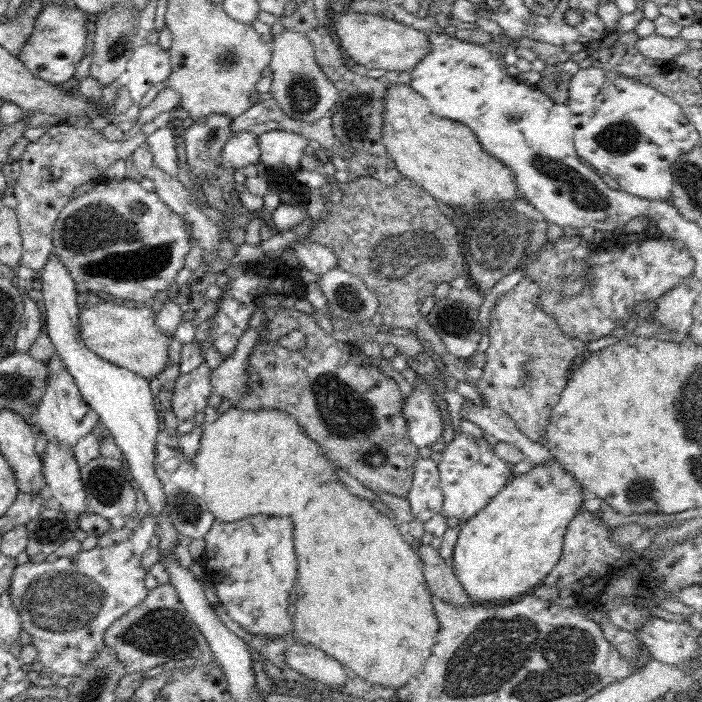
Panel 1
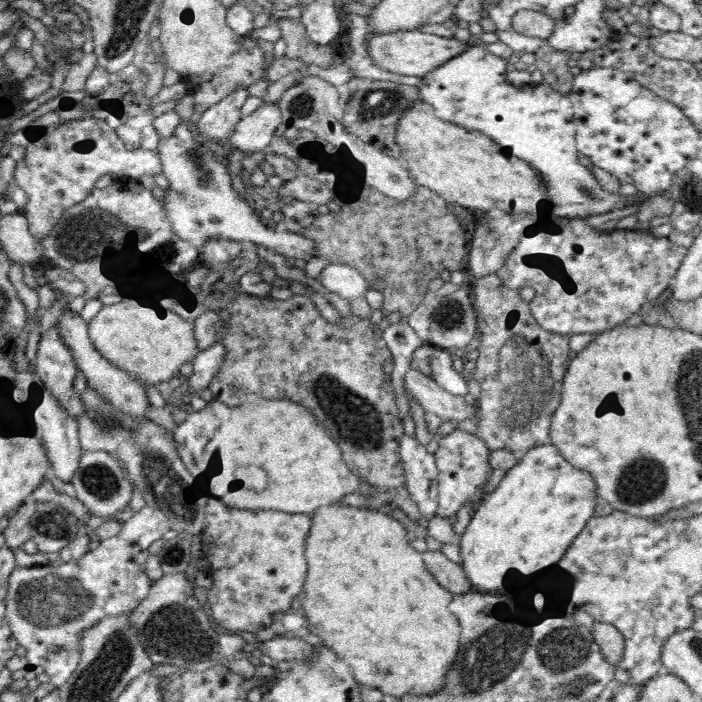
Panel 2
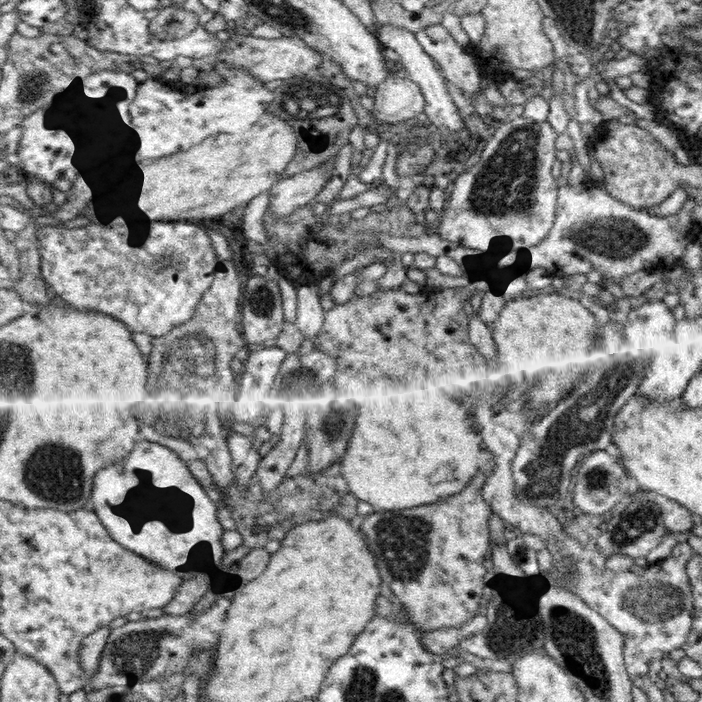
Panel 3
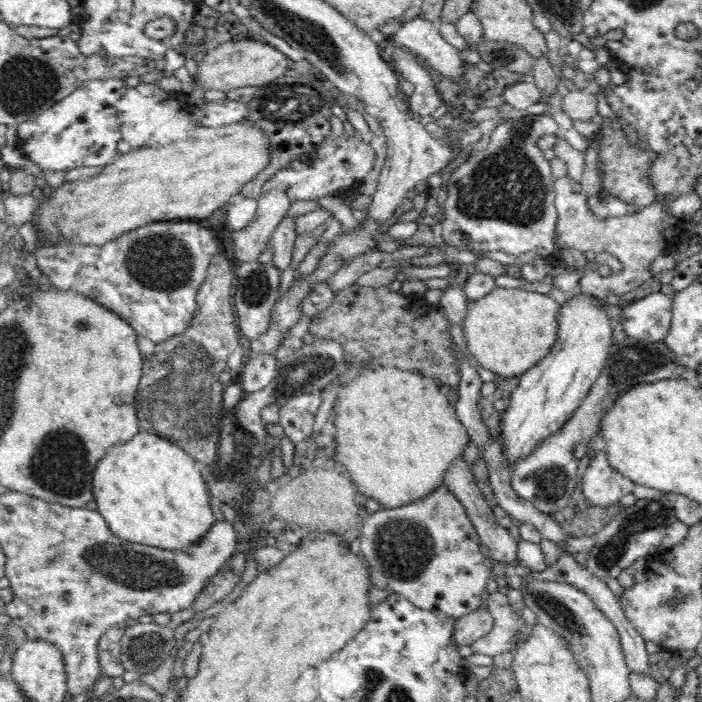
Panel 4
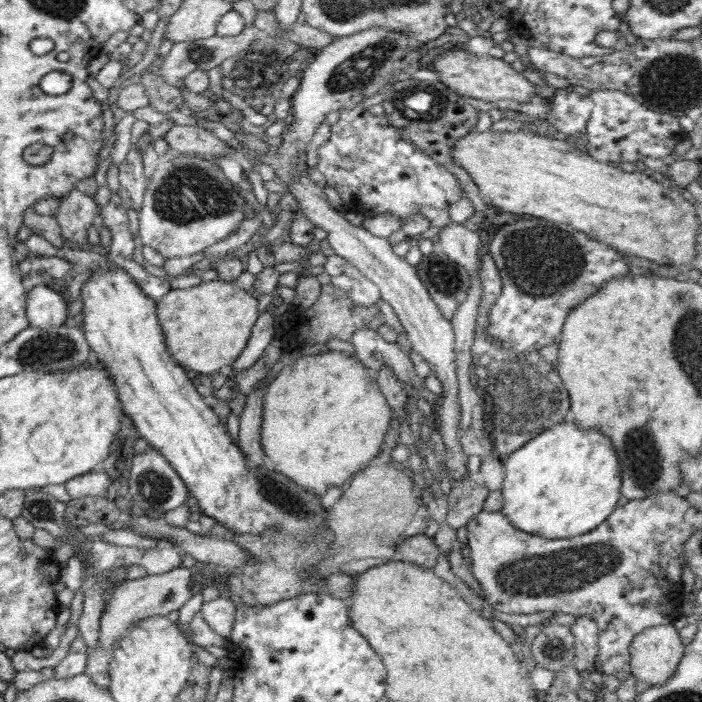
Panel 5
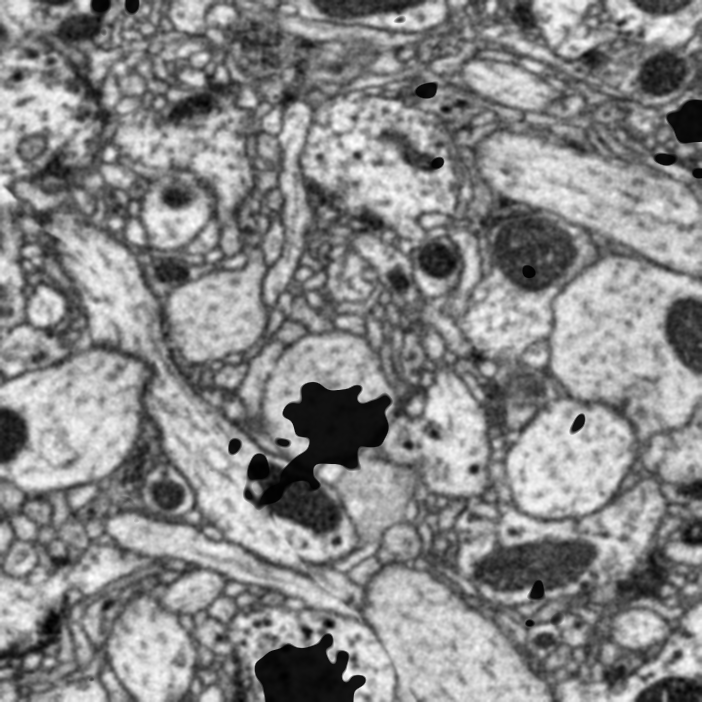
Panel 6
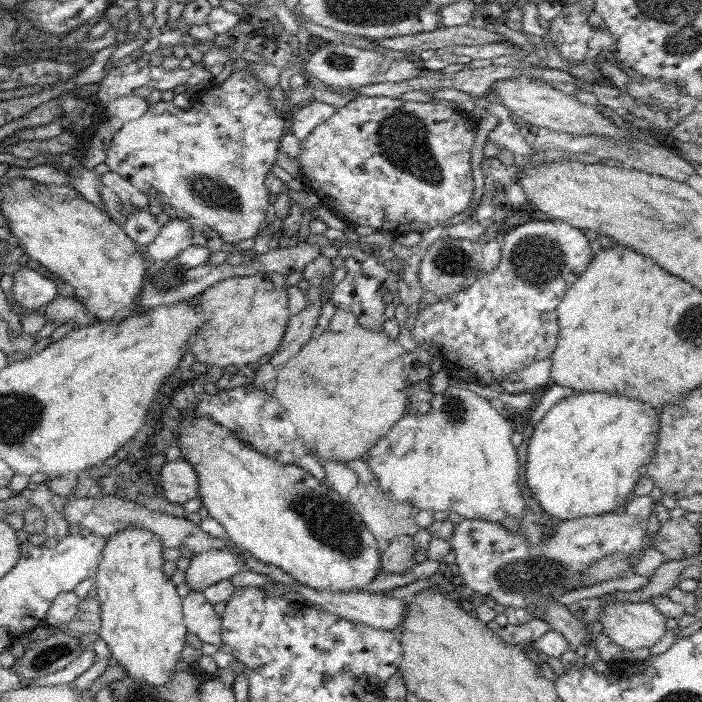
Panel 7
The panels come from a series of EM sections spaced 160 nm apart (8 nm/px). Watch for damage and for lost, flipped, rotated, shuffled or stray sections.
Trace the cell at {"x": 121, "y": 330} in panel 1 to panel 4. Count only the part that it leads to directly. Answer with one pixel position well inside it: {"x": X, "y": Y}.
{"x": 508, "y": 331}

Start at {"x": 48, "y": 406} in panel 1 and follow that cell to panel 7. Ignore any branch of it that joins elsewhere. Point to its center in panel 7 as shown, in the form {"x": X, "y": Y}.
{"x": 32, "y": 290}

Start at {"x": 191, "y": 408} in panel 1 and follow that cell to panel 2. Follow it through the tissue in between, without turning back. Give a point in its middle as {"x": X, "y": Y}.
{"x": 207, "y": 364}

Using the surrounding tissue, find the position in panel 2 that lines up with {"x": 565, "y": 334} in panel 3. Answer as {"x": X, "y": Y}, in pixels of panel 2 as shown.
{"x": 143, "y": 334}

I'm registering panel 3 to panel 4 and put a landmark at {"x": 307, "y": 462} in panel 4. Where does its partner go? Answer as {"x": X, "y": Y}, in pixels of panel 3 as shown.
{"x": 300, "y": 463}

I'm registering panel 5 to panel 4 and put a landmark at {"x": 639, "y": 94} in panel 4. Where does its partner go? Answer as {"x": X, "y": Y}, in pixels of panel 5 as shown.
{"x": 62, "y": 94}

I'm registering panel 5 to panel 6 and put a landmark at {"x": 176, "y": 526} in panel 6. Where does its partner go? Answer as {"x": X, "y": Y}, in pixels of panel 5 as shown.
{"x": 169, "y": 518}

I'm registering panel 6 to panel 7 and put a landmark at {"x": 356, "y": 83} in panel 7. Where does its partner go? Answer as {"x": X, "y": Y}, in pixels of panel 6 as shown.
{"x": 349, "y": 75}

